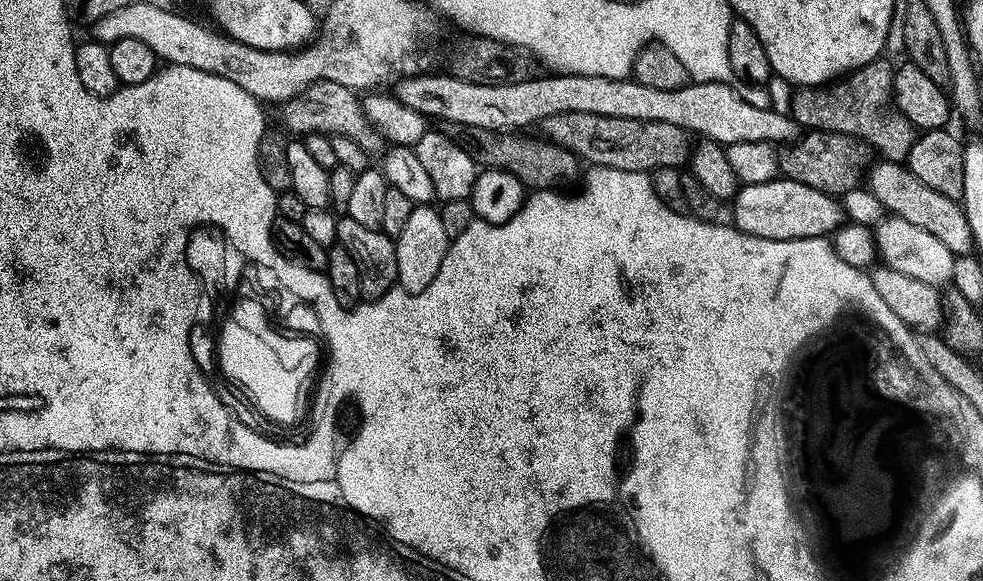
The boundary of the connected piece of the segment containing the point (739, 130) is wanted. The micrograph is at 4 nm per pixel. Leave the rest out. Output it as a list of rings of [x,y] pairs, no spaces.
[[[421,74],[406,76],[395,85],[394,95],[410,110],[418,110],[425,118],[433,121],[449,120],[451,124],[458,124],[461,128],[482,126],[486,130],[495,132],[510,132],[524,130],[539,125],[547,116],[562,114],[563,112],[580,111],[582,114],[604,115],[610,118],[644,119],[646,122],[668,122],[673,126],[683,128],[688,134],[697,132],[697,137],[713,140],[715,144],[727,146],[738,142],[762,142],[773,146],[783,146],[800,139],[802,129],[797,120],[791,115],[775,112],[772,106],[759,108],[750,106],[732,84],[719,84],[709,80],[689,82],[674,90],[656,90],[653,87],[642,86],[631,78],[626,80],[611,80],[601,76],[569,76],[567,74],[540,74],[535,80],[518,82],[517,84],[503,84],[502,86],[482,86],[474,82],[459,80],[451,74],[432,76]]]

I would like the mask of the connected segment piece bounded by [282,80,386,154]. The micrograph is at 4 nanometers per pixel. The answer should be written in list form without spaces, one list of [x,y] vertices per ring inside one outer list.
[[[320,80],[316,84],[311,84],[305,92],[286,101],[282,105],[282,112],[284,112],[285,124],[283,127],[289,133],[323,133],[328,137],[345,136],[358,142],[358,146],[362,146],[362,150],[366,150],[369,154],[376,154],[376,152],[380,154],[385,151],[386,141],[366,118],[361,97],[353,89],[342,86],[338,82]]]

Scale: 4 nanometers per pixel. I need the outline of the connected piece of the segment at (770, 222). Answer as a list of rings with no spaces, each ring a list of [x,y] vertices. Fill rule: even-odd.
[[[785,178],[743,185],[732,197],[730,207],[731,223],[737,231],[767,240],[801,240],[811,236],[824,238],[835,233],[846,220],[841,201],[837,197],[827,196],[821,190],[810,189],[800,182]]]

